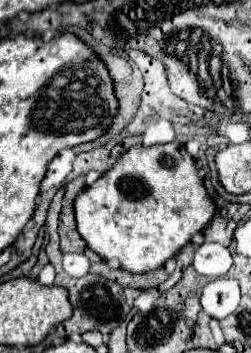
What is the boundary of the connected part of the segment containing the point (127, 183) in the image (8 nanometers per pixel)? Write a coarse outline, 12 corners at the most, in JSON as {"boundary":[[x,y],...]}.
{"boundary":[[177,141],[131,147],[75,197],[77,231],[129,273],[215,215]]}

